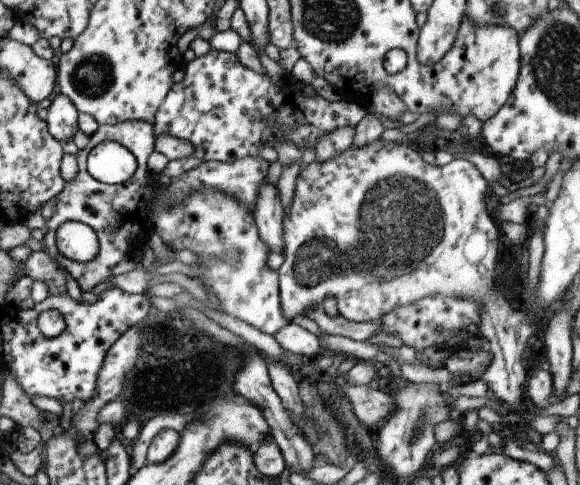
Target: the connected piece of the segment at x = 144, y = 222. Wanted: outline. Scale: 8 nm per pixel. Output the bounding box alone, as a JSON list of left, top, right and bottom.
[44,120,268,292]

